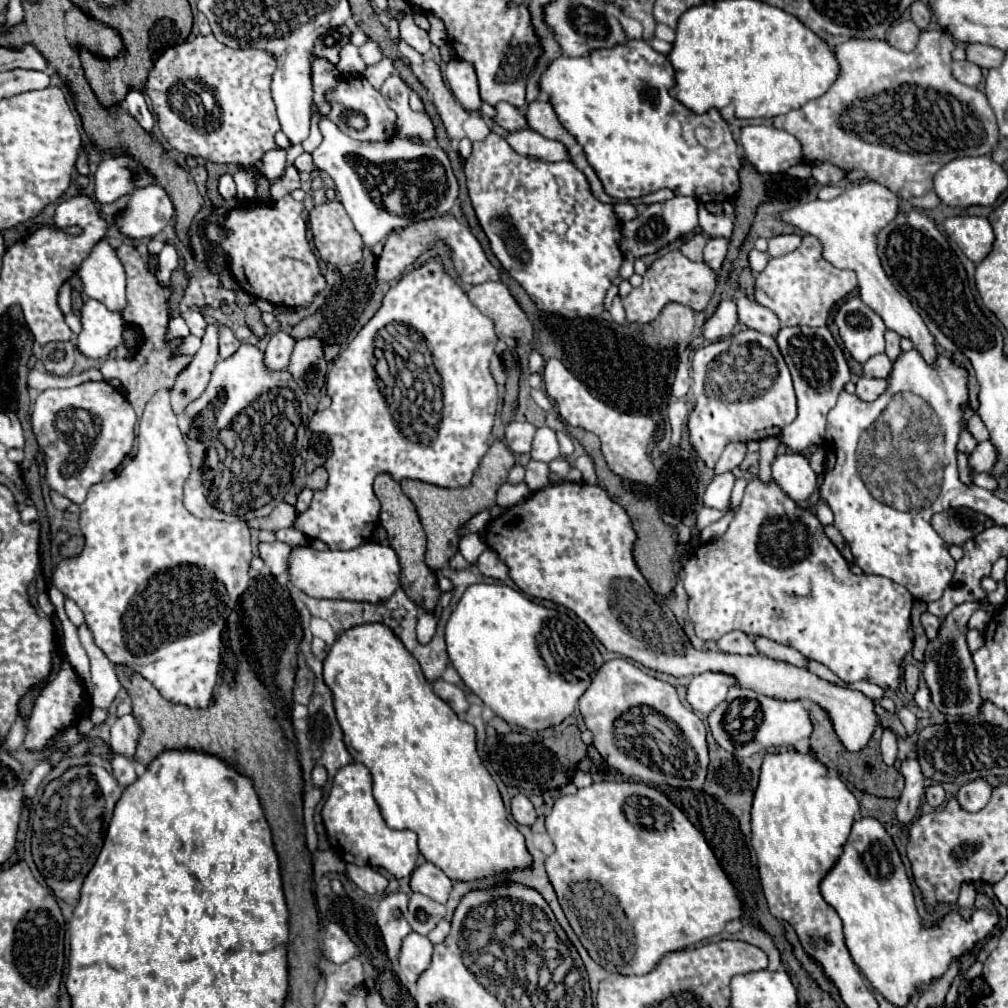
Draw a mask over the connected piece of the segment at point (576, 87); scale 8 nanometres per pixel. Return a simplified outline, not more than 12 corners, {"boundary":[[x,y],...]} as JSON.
{"boundary":[[645,40],[539,78],[605,192],[739,188],[717,110],[671,98]]}

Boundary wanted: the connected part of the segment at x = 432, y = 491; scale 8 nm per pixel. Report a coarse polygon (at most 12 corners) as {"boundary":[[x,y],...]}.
{"boundary":[[495,440],[469,488],[401,480],[437,572],[457,554],[459,528],[495,504],[513,452]]}

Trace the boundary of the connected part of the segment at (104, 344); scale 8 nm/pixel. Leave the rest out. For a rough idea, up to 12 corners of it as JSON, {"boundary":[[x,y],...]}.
{"boundary":[[97,300],[81,308],[77,350],[107,358],[123,342],[123,318]]}

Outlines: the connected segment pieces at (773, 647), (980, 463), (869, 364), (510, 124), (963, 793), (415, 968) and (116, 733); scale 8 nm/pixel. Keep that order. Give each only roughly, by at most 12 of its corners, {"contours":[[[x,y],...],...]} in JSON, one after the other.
{"contours":[[[757,638],[753,644],[759,654],[785,660],[799,668],[807,660],[797,650],[777,644],[769,638]],[[991,442],[969,454],[971,476],[989,472],[997,460]],[[877,354],[863,364],[867,378],[887,378],[891,360]],[[511,104],[495,106],[493,122],[507,132],[529,128]],[[979,778],[963,784],[957,802],[979,812],[991,798],[991,786]],[[411,932],[403,940],[399,966],[409,984],[429,968],[433,944]],[[121,716],[111,726],[113,754],[133,760],[139,724]]]}

